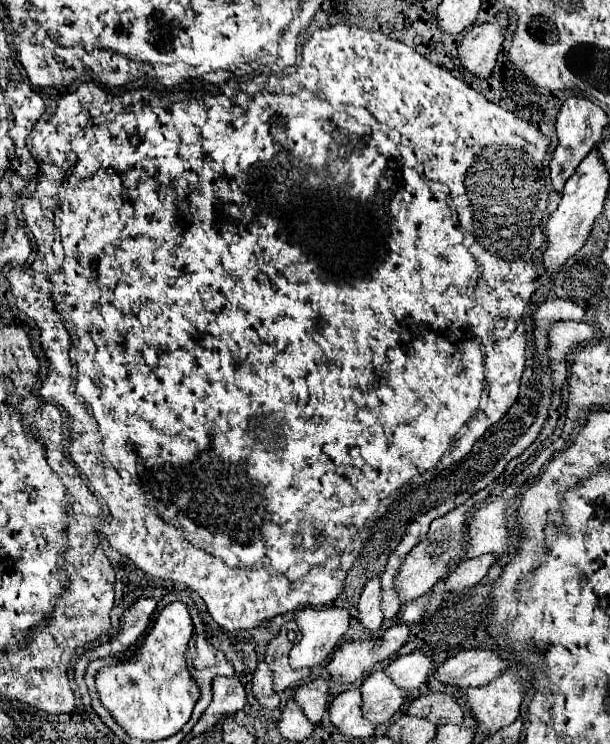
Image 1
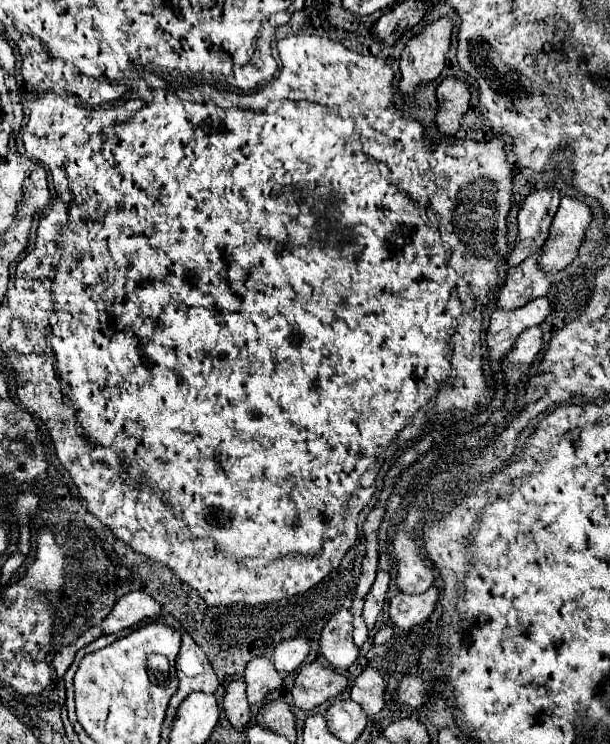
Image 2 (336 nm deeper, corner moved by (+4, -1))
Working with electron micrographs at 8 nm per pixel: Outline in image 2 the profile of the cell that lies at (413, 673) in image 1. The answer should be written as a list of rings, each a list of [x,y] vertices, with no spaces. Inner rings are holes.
[[[364,669],[350,689],[350,699],[360,703],[368,715],[376,715],[386,707],[386,679],[376,669]]]

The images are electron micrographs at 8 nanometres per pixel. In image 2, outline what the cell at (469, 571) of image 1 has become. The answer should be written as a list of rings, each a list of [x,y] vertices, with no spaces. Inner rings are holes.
[[[432,585],[426,593],[408,595],[398,593],[390,599],[390,619],[400,629],[410,629],[430,617],[440,597],[440,587]]]

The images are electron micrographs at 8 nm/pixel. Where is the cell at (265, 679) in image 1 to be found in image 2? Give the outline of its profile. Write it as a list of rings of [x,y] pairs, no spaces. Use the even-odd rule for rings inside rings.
[[[236,679],[228,685],[222,707],[224,707],[224,713],[234,727],[244,727],[250,723],[250,705],[246,701],[244,679]]]

